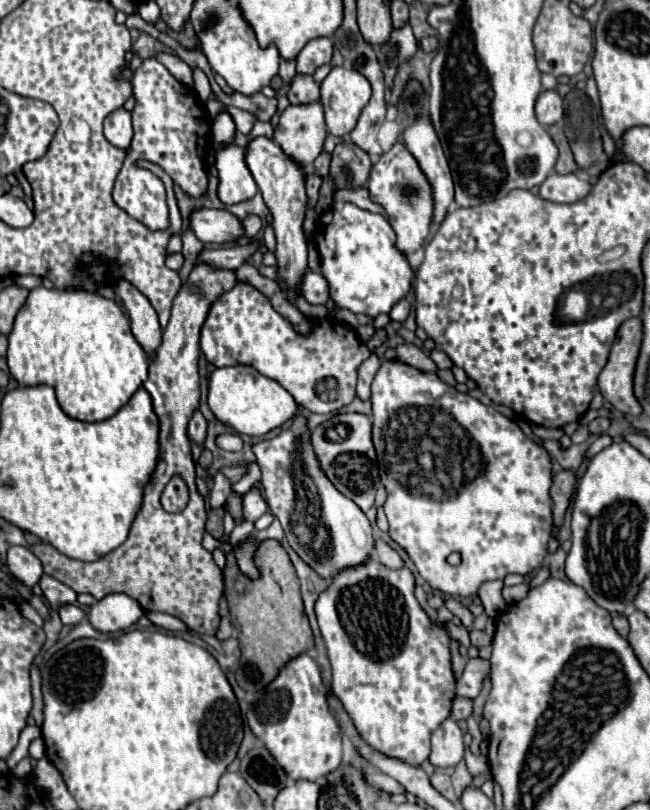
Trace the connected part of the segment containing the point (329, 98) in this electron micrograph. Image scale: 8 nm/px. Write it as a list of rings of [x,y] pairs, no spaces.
[[[348,65],[334,67],[320,83],[320,91],[328,131],[336,137],[348,135],[370,99],[368,79]]]

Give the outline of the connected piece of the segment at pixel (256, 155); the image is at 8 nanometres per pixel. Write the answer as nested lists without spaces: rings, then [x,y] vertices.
[[[258,137],[246,147],[246,163],[254,175],[254,181],[274,217],[274,233],[276,233],[276,259],[280,269],[280,281],[290,287],[298,287],[302,273],[306,271],[306,233],[304,233],[304,217],[306,217],[306,171],[296,165],[296,161],[288,161],[284,157],[284,149],[266,137]]]

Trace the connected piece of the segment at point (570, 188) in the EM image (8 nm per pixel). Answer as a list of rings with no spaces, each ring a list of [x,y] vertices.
[[[552,173],[540,185],[540,197],[554,203],[576,203],[584,199],[590,193],[590,189],[592,185],[586,179],[578,177],[576,173],[568,173],[568,175]]]

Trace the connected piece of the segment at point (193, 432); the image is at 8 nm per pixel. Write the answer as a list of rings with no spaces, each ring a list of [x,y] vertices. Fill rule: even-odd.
[[[194,411],[192,419],[190,419],[190,425],[188,425],[188,433],[190,433],[190,437],[198,445],[204,443],[204,437],[206,437],[206,419],[204,419],[204,415],[200,411]]]

